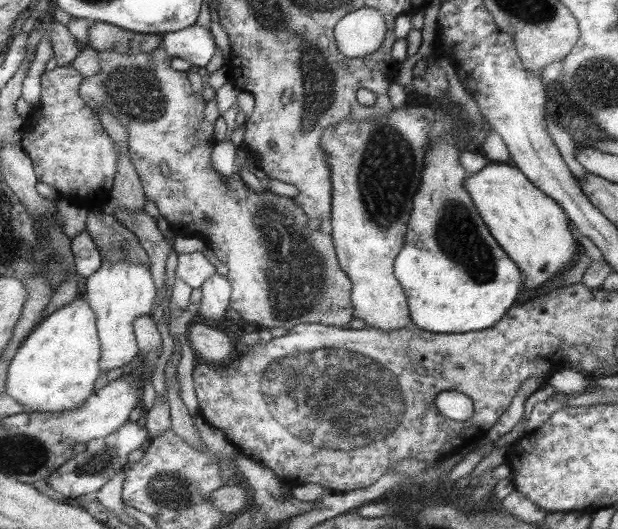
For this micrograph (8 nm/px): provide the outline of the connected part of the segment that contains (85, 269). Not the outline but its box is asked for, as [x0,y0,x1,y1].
[71,231,103,277]

